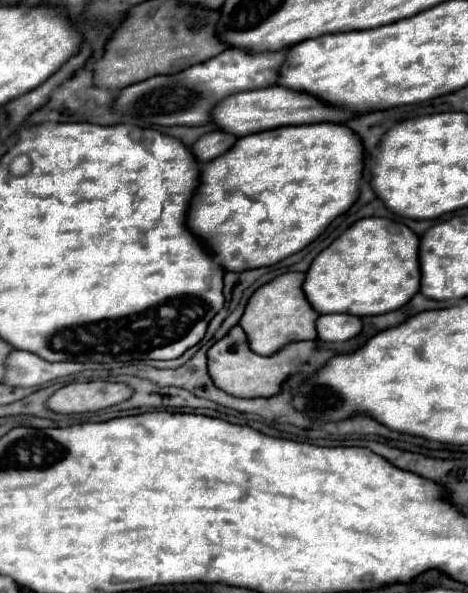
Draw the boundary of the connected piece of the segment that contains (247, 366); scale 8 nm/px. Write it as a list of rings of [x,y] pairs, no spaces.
[[[240,325],[232,327],[222,341],[216,341],[208,349],[208,375],[212,377],[214,385],[222,391],[226,391],[232,397],[244,397],[244,399],[254,399],[254,397],[270,397],[270,395],[254,395],[254,393],[278,393],[282,381],[300,369],[316,349],[316,341],[300,341],[300,343],[288,343],[280,351],[276,351],[270,357],[256,355],[248,347],[246,333],[242,331]]]

